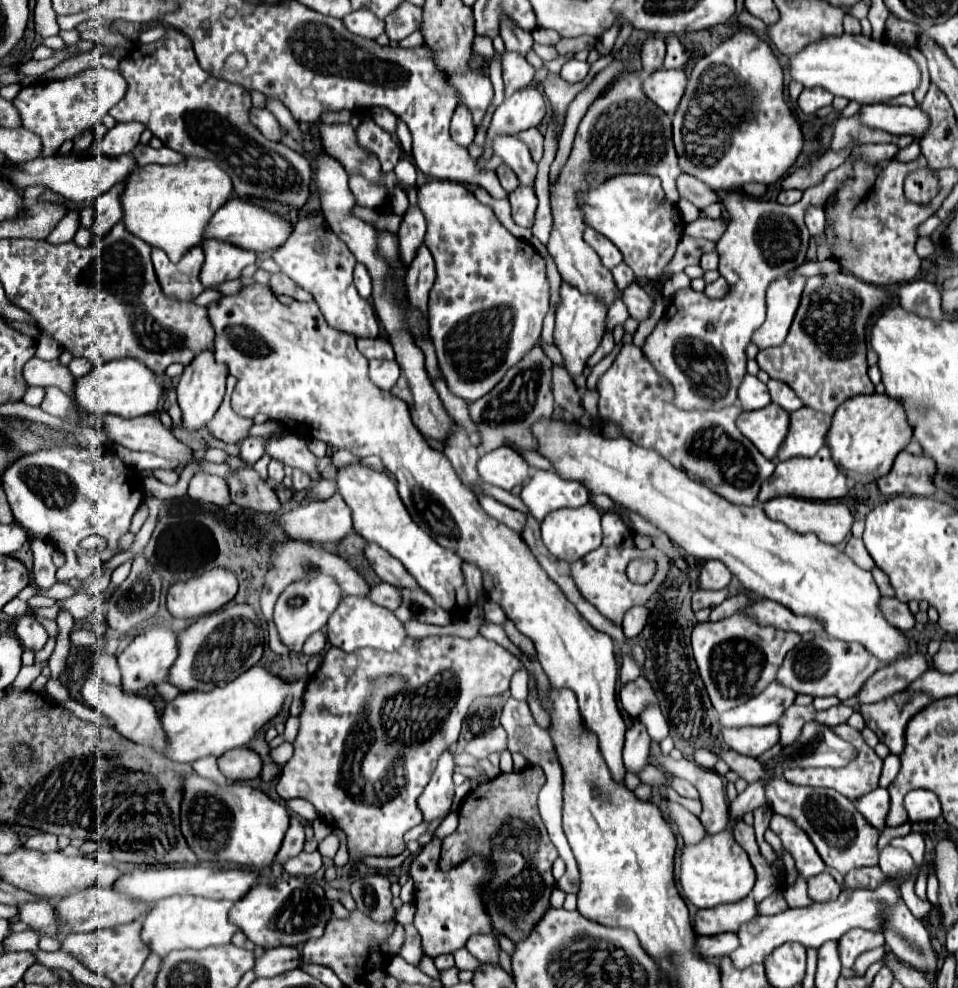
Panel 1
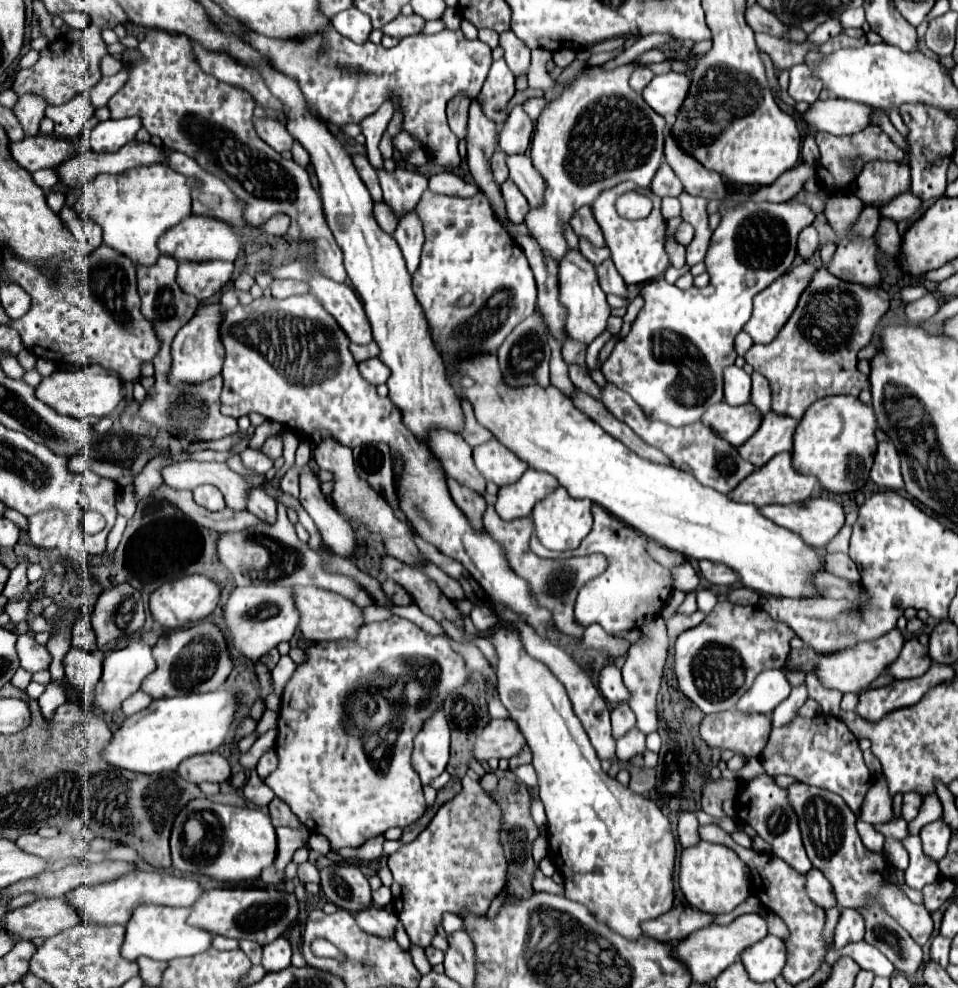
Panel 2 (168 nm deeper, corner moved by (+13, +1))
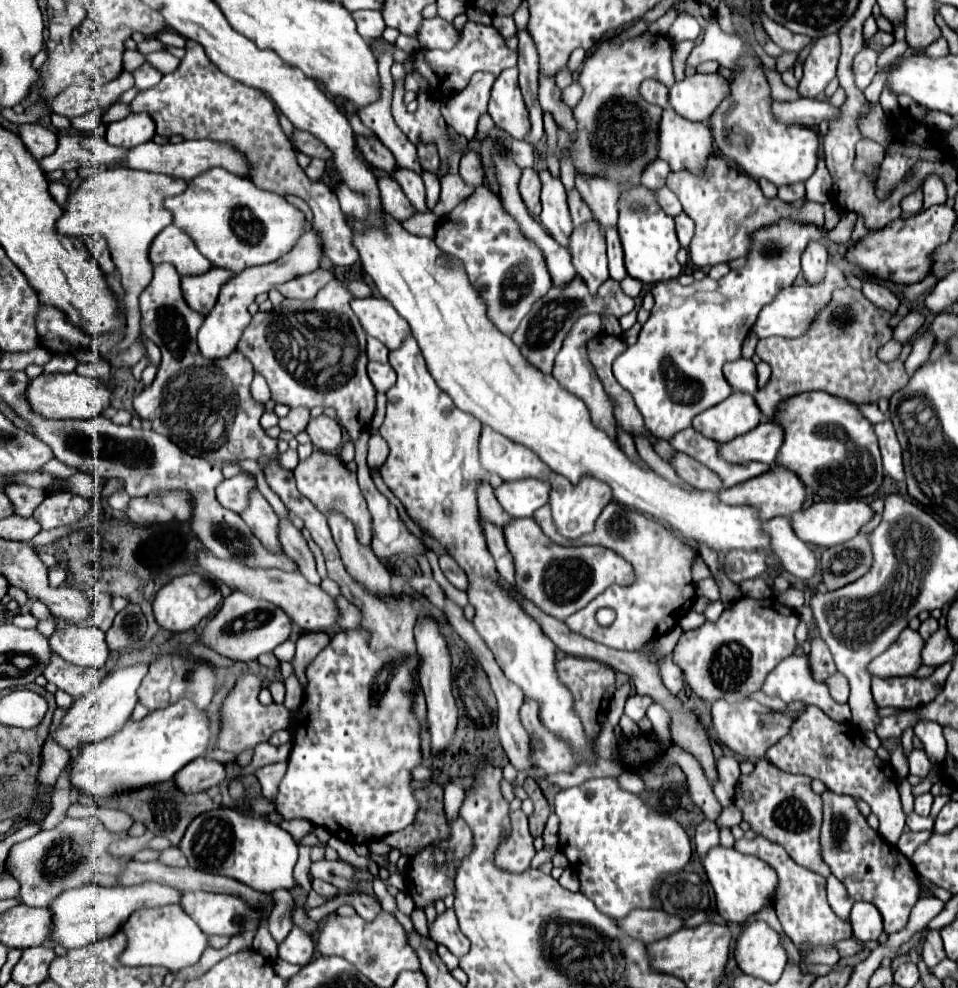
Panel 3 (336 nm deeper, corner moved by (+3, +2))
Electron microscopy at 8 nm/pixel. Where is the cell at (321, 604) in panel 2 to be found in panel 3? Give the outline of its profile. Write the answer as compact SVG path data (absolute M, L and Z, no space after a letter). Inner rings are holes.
M208 550L200 552L196 558L204 570L208 570L214 578L226 582L228 586L244 590L250 596L264 598L272 604L280 604L280 608L284 608L284 612L292 618L292 622L298 624L306 632L326 632L326 630L332 630L338 626L340 612L336 606L336 598L326 594L320 586L308 584L308 580L304 580L304 576L300 576L300 574L288 574L288 572L280 572L280 570L248 568L248 566L242 566L242 564L236 564L230 560L220 560Z

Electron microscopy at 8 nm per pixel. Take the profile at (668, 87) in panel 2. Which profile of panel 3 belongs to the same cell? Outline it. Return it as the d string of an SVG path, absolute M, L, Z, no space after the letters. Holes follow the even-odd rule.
M696 72L668 90L668 106L688 120L706 122L724 96L728 96L726 78Z

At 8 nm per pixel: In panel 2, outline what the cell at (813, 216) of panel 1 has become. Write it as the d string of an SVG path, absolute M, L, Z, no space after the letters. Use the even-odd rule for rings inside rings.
M810 225L810 227L806 227L806 229L800 233L800 237L798 237L798 255L800 255L802 259L810 259L810 257L816 255L818 247L820 247L818 233L816 233L816 229Z

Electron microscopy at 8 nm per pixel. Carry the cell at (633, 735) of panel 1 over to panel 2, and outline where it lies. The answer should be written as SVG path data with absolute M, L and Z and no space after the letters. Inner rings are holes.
M618 703L610 711L610 715L612 715L612 733L614 733L614 737L622 737L628 729L632 729L636 725L636 717L634 717L630 705L626 705L626 703Z

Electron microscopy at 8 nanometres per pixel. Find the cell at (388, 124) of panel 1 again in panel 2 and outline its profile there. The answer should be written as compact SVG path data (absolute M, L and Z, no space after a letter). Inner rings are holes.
M406 131L398 133L393 139L393 144L394 147L400 151L400 155L406 155L406 157L408 157L414 149L420 149L420 143L418 143L410 133L406 133Z

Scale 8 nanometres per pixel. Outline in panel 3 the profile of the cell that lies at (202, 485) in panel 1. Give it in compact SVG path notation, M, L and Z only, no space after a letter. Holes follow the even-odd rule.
M238 474L234 478L224 480L218 488L216 488L216 500L232 510L232 512L242 512L248 506L248 492L256 486L256 482L252 478L248 478L248 474Z

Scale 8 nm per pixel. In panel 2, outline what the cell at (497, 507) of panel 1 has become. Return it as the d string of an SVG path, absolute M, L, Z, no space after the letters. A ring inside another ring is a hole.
M488 505L486 513L484 513L484 529L496 543L502 545L510 569L530 585L530 593L534 593L534 599L538 601L538 605L552 613L554 625L560 631L578 637L584 633L584 629L580 629L574 623L576 595L588 581L592 581L594 577L598 577L606 571L608 561L600 553L592 553L592 555L584 555L584 557L570 557L570 559L542 559L536 553L532 553L528 547L532 527L534 525L532 525L530 517L522 517L522 519L514 519L514 521L500 519L492 505Z

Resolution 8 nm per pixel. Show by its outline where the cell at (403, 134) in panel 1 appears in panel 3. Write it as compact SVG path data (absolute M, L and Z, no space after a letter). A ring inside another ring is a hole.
M422 172L422 180L426 184L426 198L428 198L428 208L432 210L436 200L438 200L438 192L440 192L440 180L432 174L432 172Z

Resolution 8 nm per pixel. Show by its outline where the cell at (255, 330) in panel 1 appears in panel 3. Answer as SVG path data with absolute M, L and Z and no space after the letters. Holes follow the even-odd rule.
M334 278L328 286L324 286L316 298L312 300L284 300L280 308L272 308L272 312L256 312L252 322L246 326L242 334L242 344L238 350L252 362L254 372L266 378L268 388L272 392L272 400L276 404L286 404L290 408L334 408L338 422L348 432L350 440L356 442L370 426L376 414L376 388L372 386L366 374L366 334L348 306L352 294ZM316 300L316 306L314 306ZM308 324L332 324L332 332L324 332L324 328L308 328ZM292 332L292 348L296 348L296 356L292 356L292 348L284 344L284 348L276 348L276 340L272 336L288 336ZM300 336L300 340L296 340ZM308 348L308 352L304 352ZM320 348L340 348L332 360L324 360L324 352ZM288 352L288 356L284 356ZM308 356L308 360L304 360Z

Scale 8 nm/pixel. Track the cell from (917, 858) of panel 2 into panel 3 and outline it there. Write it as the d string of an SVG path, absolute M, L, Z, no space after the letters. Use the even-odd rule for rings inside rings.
M904 830L904 834L898 840L898 850L916 850L920 844L924 844L924 840L928 840L928 836L932 836L932 832L912 832L912 830Z

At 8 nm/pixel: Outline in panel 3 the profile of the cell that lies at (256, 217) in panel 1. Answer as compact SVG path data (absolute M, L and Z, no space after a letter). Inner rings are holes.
M174 224L154 238L150 246L150 258L152 264L160 264L160 262L174 264L182 276L204 274L212 268L210 260L200 254L188 232L176 228Z

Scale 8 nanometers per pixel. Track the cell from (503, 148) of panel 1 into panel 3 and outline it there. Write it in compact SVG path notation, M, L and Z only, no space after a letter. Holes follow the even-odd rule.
M546 168L538 170L538 176L540 176L540 182L542 182L540 222L556 242L560 242L562 246L568 246L572 222L570 222L570 212L568 212L566 190L564 190L560 178L552 176Z

